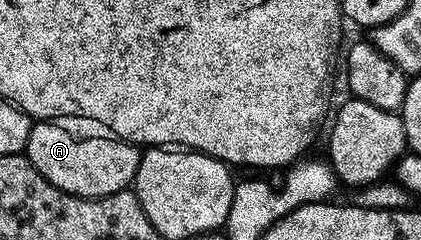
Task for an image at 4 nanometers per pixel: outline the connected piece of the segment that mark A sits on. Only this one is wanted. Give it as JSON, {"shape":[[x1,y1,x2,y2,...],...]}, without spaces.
{"shape":[[51,114,37,121,32,128,26,156,48,183,54,184,60,191,74,195,76,198,98,199,116,195,129,189,136,181,132,176,80,176,80,146,82,142,112,142,126,146,143,156,147,149,144,140,124,138,119,130,114,130,108,123,98,118,78,114]]}

